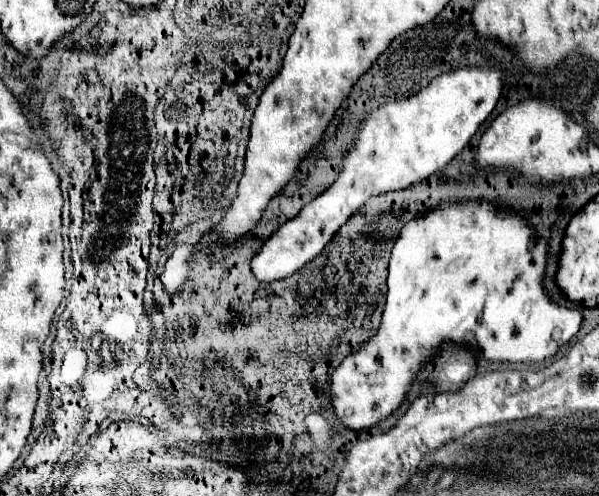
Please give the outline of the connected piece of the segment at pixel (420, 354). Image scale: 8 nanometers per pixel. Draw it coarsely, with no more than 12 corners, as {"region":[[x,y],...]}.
{"region":[[490,199],[402,227],[382,325],[332,373],[346,427],[396,411],[442,341],[538,363],[582,313]]}

